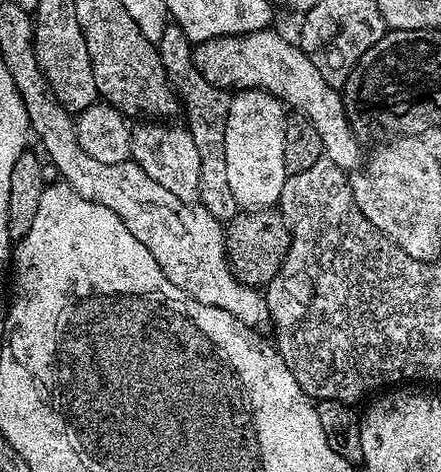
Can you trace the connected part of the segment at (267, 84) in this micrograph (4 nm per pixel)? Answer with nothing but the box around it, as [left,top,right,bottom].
[193,28,363,173]

